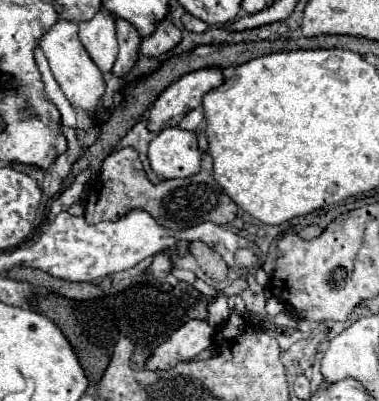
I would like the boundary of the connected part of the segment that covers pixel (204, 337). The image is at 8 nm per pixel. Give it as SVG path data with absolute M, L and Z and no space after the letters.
M197 319L189 321L153 351L145 367L153 371L169 369L179 361L191 359L213 343L213 335L215 335L215 329L209 323L197 321Z

